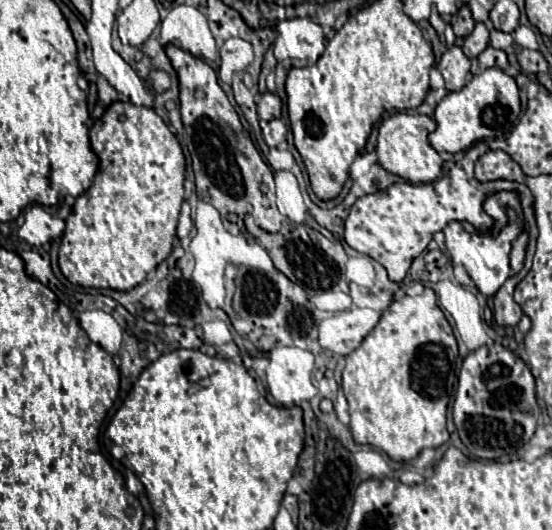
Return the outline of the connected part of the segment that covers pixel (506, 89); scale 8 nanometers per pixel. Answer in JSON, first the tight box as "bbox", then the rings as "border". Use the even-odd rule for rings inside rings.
{"bbox":[429,68,521,152],"border":[[[487,68],[477,74],[463,90],[449,92],[435,108],[437,128],[429,134],[429,142],[437,152],[461,152],[485,138],[505,138],[519,122],[521,100],[515,80],[501,68]]]}

